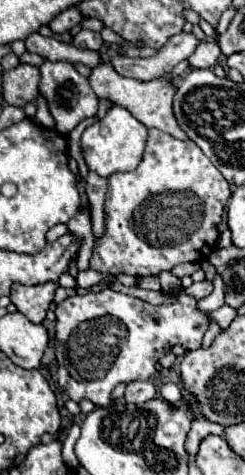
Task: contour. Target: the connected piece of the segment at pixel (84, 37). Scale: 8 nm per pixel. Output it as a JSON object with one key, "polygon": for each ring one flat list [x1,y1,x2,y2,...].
{"polygon":[[80,30,74,38,72,38,72,44,74,46,82,46,82,48,88,48,88,50,100,50,102,48,102,38,100,38,100,34,96,34,96,32,90,32,90,30]]}

